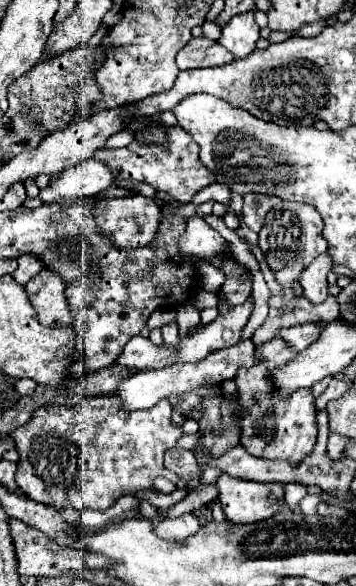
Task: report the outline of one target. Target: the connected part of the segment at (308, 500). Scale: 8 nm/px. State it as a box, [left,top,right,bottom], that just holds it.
[300,493,333,515]

